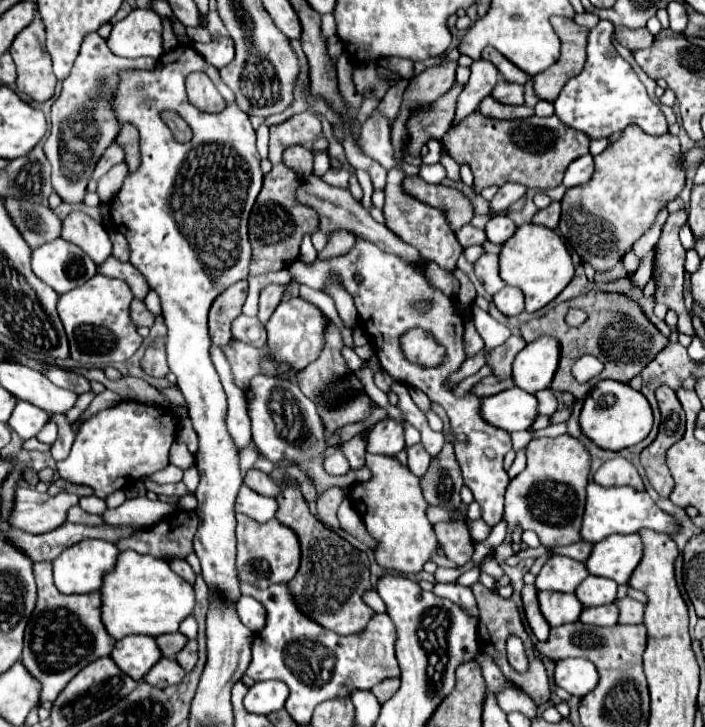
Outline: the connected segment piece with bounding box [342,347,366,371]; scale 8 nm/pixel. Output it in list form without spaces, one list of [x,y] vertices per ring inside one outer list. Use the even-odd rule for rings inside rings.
[[[344,347],[344,349],[342,349],[342,355],[344,355],[344,359],[346,359],[346,365],[348,365],[352,371],[358,371],[358,369],[364,369],[364,367],[366,367],[366,361],[362,361],[352,349]]]

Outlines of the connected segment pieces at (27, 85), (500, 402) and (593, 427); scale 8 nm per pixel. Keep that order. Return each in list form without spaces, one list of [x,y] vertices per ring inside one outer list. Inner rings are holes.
[[[40,15],[18,33],[10,47],[10,55],[18,67],[18,91],[38,103],[48,101],[54,95],[58,79],[52,73],[52,61],[44,47],[44,23]]]
[[[518,387],[482,399],[482,417],[500,429],[526,431],[538,417],[538,401]]]
[[[608,379],[608,381],[600,381],[592,389],[592,393],[584,399],[580,427],[584,435],[588,435],[598,447],[620,451],[648,437],[652,429],[652,409],[648,399],[640,391],[632,389],[628,383]]]

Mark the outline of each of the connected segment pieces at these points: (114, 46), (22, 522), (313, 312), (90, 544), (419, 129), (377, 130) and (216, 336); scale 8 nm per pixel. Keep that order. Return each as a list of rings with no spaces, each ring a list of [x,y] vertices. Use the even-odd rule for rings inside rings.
[[[132,9],[130,15],[112,27],[108,47],[120,57],[154,57],[162,55],[162,17],[150,9]]]
[[[18,487],[8,523],[28,533],[48,533],[66,521],[66,511],[78,505],[78,495],[38,493],[30,487]]]
[[[294,297],[290,301],[280,303],[276,307],[274,315],[270,317],[270,321],[266,323],[268,349],[270,349],[272,357],[280,363],[290,365],[294,371],[306,369],[306,365],[310,365],[322,351],[326,323],[328,323],[328,317],[316,305],[312,305],[310,301],[306,301],[302,297]]]
[[[84,539],[70,549],[66,549],[58,559],[54,559],[54,583],[62,593],[90,593],[102,587],[102,577],[112,573],[118,559],[118,547],[102,539]]]
[[[454,83],[446,95],[442,95],[438,101],[420,109],[418,113],[414,113],[414,117],[410,117],[410,123],[408,123],[410,141],[406,145],[406,153],[418,157],[420,147],[428,139],[432,137],[440,139],[450,129],[454,121],[454,113],[456,113],[456,99],[462,93],[462,89],[464,85]]]
[[[374,111],[362,123],[356,145],[386,169],[392,169],[396,165],[394,149],[390,143],[390,121],[380,111]]]
[[[238,281],[214,299],[208,315],[208,327],[210,327],[210,337],[214,345],[224,347],[230,343],[232,339],[230,327],[232,327],[232,321],[242,313],[246,293],[248,293],[248,281]]]

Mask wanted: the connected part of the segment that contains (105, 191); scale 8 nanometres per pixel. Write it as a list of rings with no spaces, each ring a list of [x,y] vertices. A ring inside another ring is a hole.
[[[118,163],[104,177],[98,179],[98,195],[102,201],[110,201],[114,197],[114,193],[122,187],[126,173],[128,173],[126,163]]]

